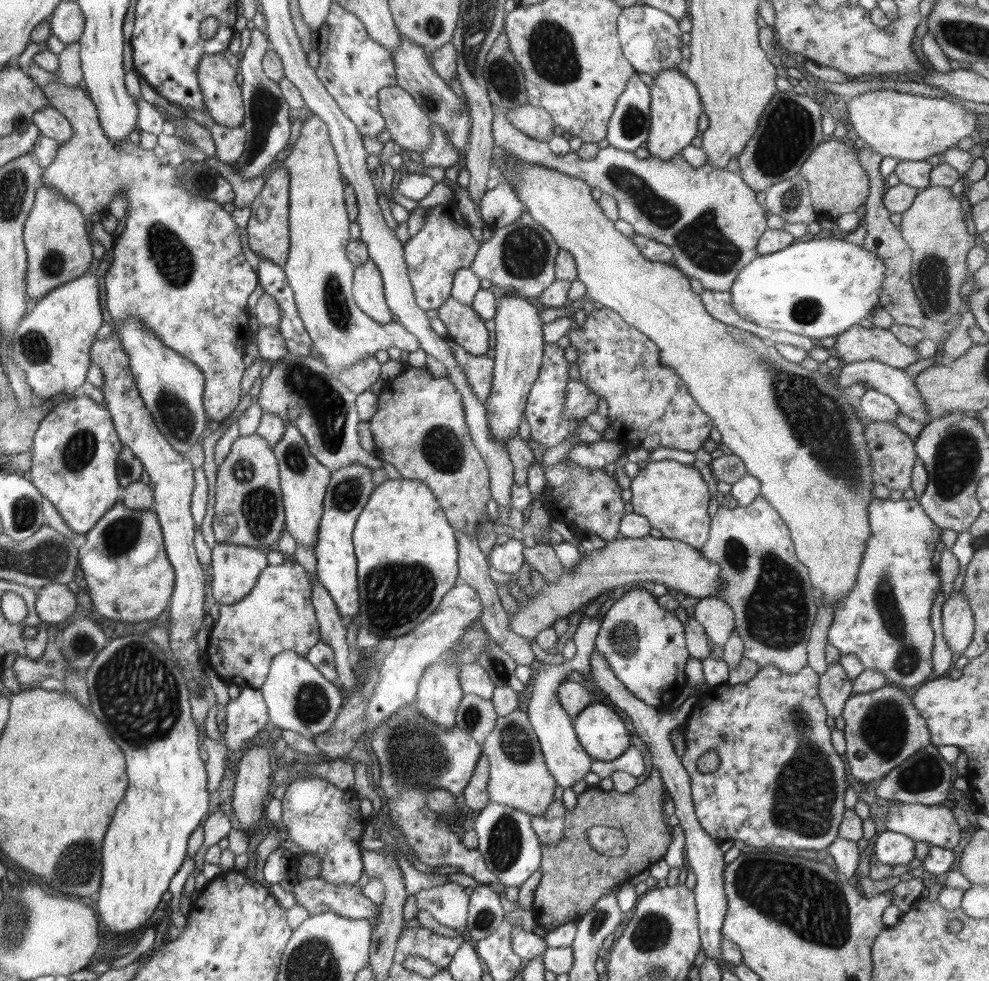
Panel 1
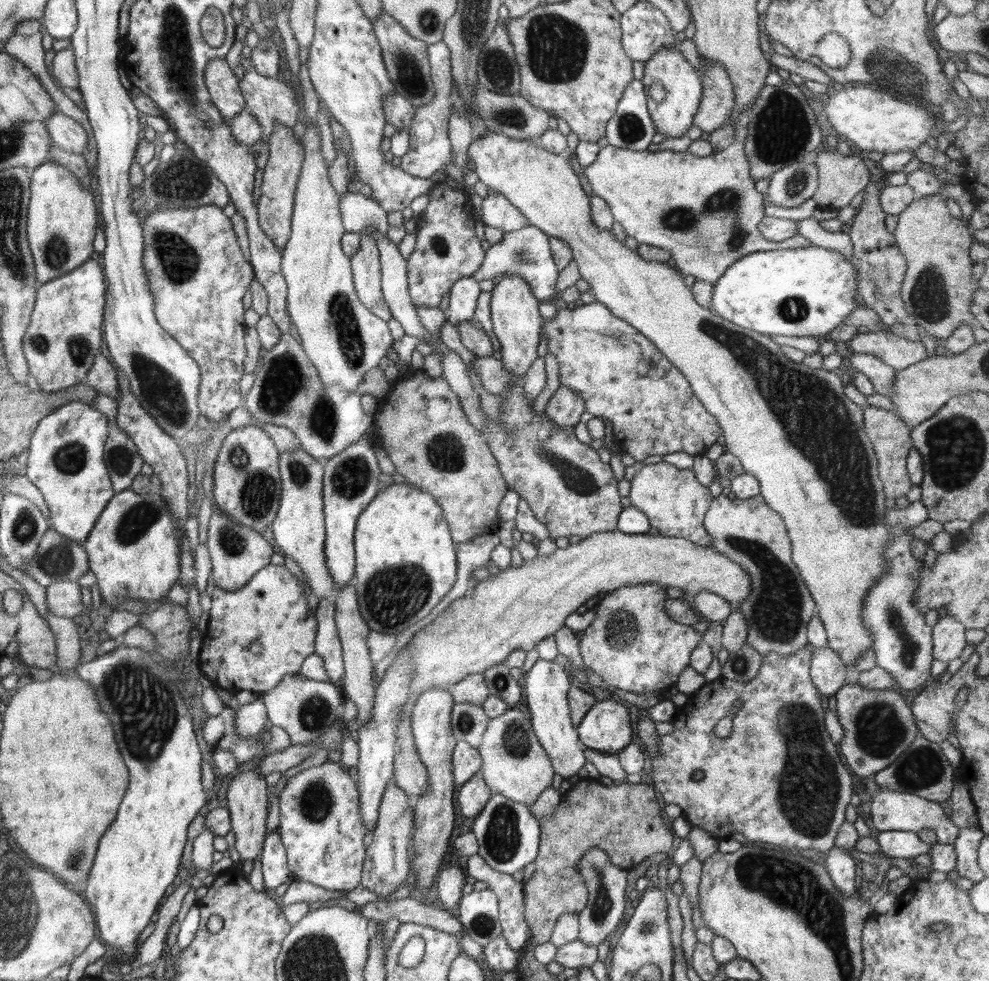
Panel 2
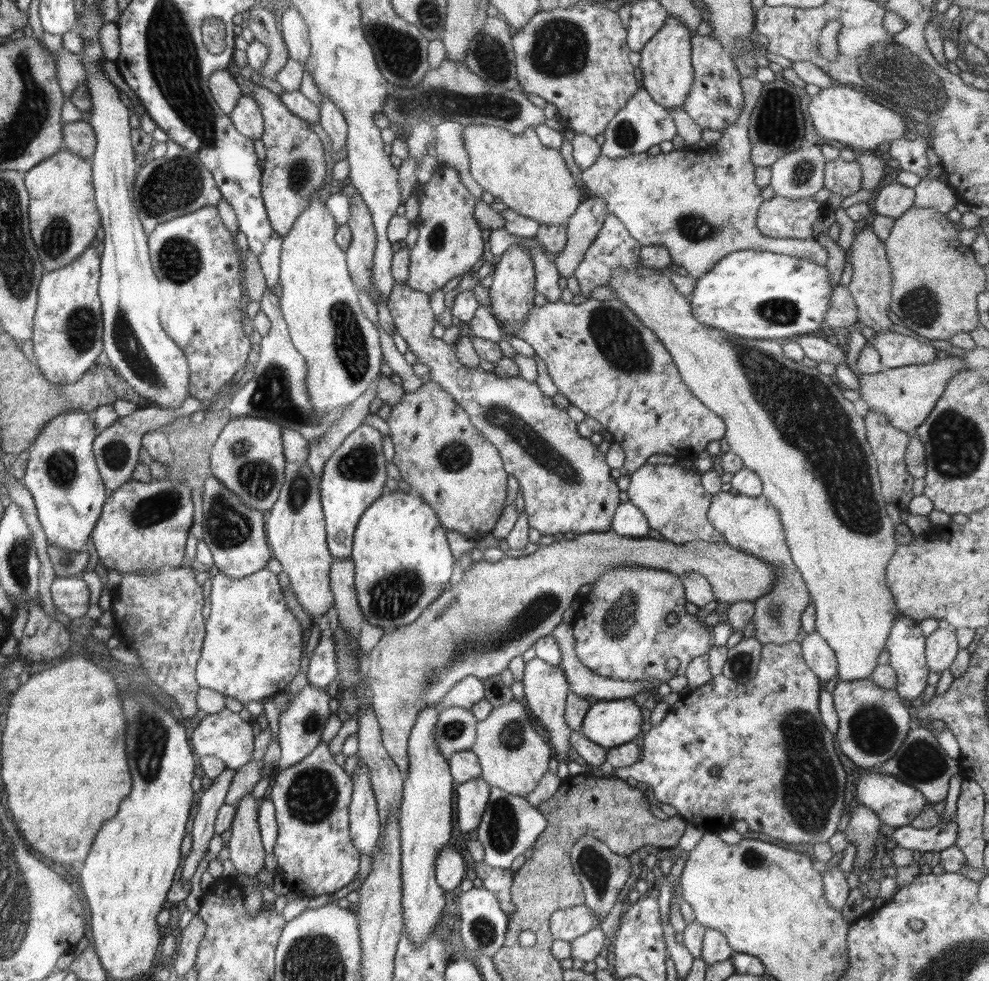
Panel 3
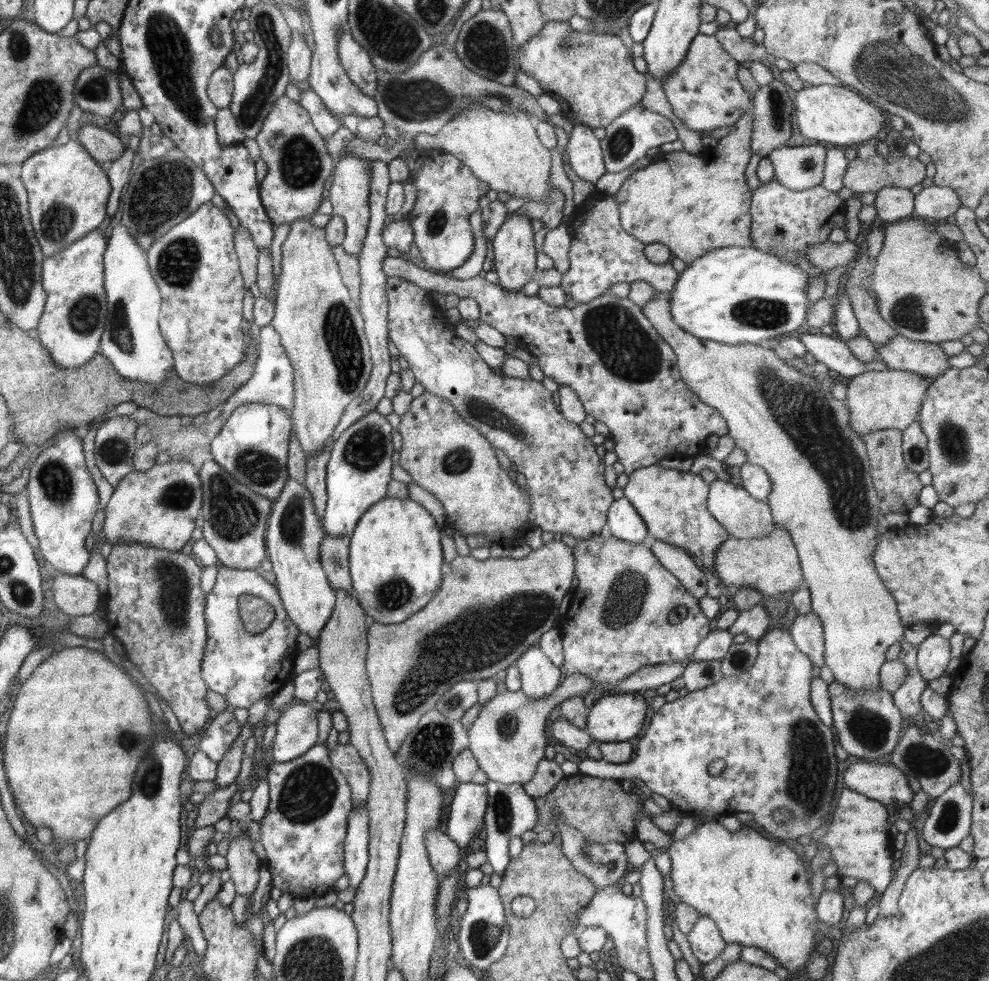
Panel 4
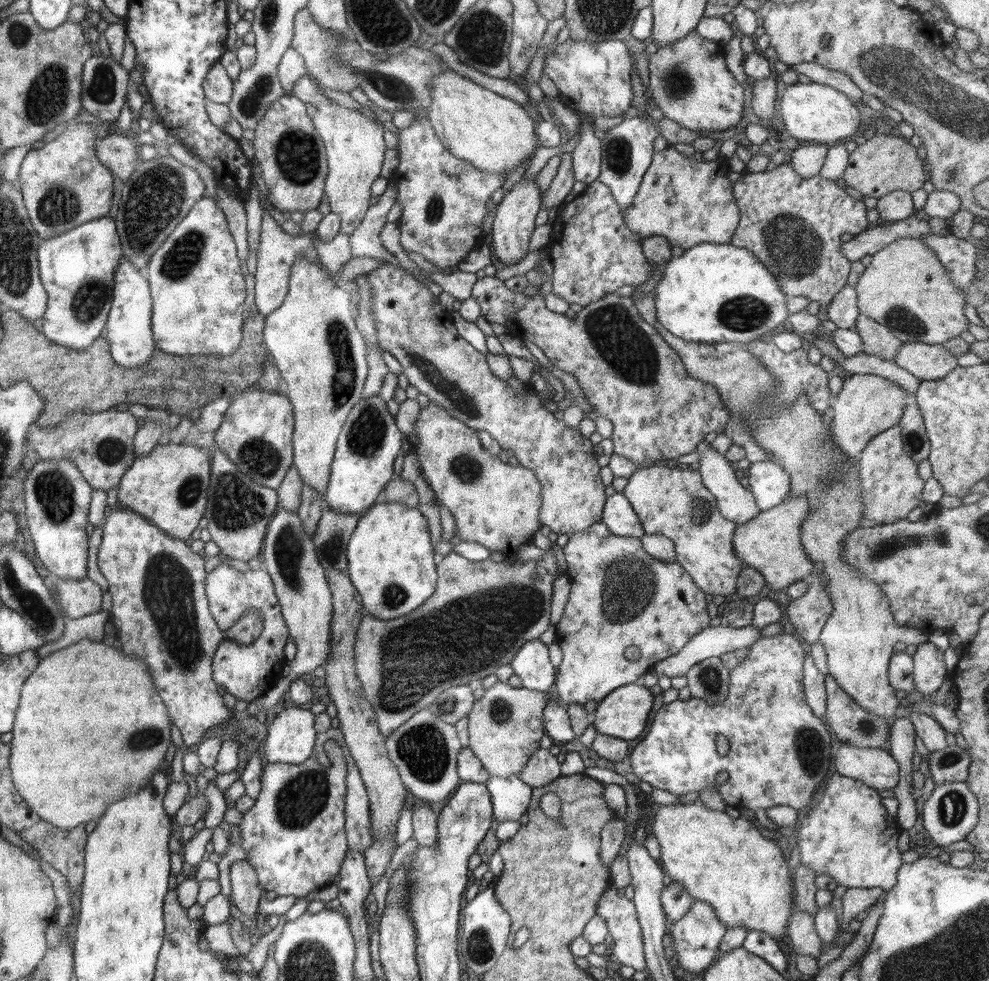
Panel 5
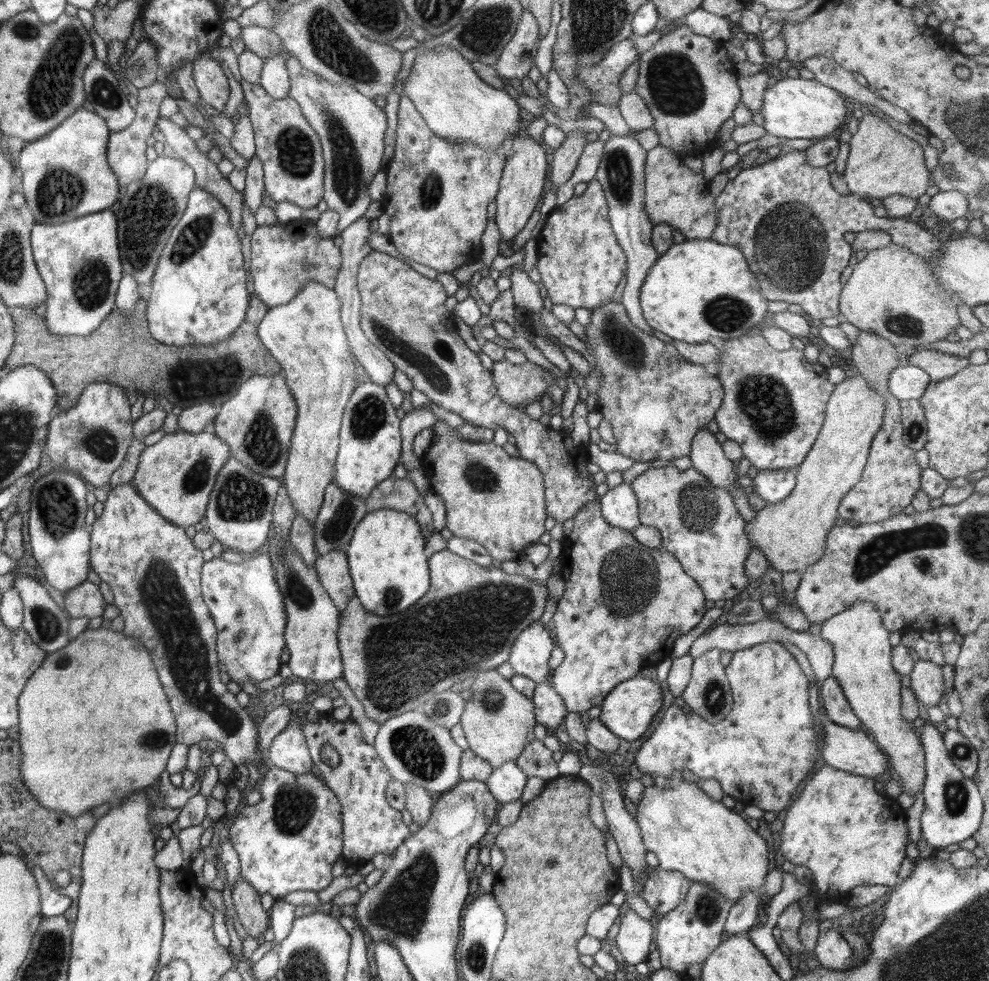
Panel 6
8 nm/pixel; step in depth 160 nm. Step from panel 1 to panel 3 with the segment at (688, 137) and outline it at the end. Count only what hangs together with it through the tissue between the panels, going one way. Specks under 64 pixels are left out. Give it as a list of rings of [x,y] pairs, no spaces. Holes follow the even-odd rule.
[[[667,15],[664,26],[651,38],[639,52],[639,67],[643,72],[643,87],[650,97],[665,109],[682,108],[686,97],[693,90],[694,69],[691,63],[691,38],[694,32],[689,30],[683,20]]]

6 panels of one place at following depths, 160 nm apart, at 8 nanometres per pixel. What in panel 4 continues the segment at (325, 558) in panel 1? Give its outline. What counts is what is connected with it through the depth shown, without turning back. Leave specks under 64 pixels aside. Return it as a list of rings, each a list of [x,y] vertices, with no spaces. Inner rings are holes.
[[[370,411],[350,428],[342,431],[331,448],[326,463],[327,505],[321,524],[329,536],[351,536],[360,517],[387,496],[388,483],[393,479],[392,426],[384,415]]]

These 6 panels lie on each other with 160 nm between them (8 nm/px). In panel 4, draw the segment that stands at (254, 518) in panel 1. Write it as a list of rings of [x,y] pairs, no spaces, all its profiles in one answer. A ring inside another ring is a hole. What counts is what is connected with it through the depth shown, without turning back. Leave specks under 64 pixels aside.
[[[243,404],[234,409],[212,439],[213,460],[252,492],[275,501],[289,479],[287,458],[290,435],[293,432],[290,411],[273,404]]]

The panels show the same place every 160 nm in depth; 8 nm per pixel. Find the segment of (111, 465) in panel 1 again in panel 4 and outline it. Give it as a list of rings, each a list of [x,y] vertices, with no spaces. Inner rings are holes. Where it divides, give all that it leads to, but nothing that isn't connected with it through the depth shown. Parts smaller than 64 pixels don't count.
[[[74,428],[56,434],[52,446],[37,456],[26,486],[34,532],[44,560],[56,572],[82,575],[91,557],[85,547],[86,536],[91,531],[96,512],[101,509],[96,484],[84,461],[82,437],[74,432]]]

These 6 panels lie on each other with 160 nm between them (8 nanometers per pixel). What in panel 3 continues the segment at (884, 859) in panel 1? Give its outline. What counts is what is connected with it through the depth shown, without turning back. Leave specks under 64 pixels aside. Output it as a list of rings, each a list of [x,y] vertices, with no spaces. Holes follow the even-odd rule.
[[[955,818],[950,821],[941,821],[929,828],[914,828],[914,826],[900,826],[891,835],[897,846],[913,850],[920,856],[922,853],[936,851],[938,853],[955,844],[958,836],[958,825]]]

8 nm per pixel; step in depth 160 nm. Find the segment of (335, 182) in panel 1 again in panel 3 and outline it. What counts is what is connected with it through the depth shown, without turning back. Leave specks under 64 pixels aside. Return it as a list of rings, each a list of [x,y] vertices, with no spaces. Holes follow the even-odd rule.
[[[316,193],[309,198],[306,210],[298,216],[292,229],[282,240],[279,272],[282,297],[279,305],[287,322],[291,341],[306,361],[310,402],[317,415],[323,417],[330,411],[339,411],[344,405],[350,405],[371,388],[381,372],[383,354],[380,326],[374,324],[360,308],[357,287],[347,267],[346,253],[334,242],[338,226],[329,208],[326,208],[318,196]]]

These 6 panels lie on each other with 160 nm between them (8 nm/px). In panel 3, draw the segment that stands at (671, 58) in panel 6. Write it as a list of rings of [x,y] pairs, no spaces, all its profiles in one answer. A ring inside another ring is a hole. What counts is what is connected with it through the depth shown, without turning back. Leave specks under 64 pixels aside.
[[[693,34],[691,38],[691,63],[694,69],[693,90],[686,97],[682,109],[702,130],[708,129],[723,133],[742,114],[744,91],[741,76],[733,58],[723,49],[717,38],[711,35]]]

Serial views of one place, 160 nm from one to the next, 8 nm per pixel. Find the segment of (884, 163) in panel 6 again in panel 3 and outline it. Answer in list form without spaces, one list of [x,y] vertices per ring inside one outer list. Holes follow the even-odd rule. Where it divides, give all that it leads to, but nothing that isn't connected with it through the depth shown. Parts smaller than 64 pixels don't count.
[[[841,158],[838,160],[830,160],[827,162],[824,170],[824,186],[829,188],[832,194],[840,194],[842,198],[847,196],[852,196],[855,192],[861,188],[863,180],[863,175],[861,172],[861,167],[858,162],[846,162]]]

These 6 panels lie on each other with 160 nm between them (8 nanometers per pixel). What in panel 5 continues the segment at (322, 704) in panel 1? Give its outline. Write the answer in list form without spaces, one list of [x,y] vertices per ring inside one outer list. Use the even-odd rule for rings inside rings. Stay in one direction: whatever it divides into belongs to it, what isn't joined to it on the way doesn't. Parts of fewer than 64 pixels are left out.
[[[303,706],[282,710],[268,722],[264,756],[269,763],[302,764],[313,754],[316,730],[315,715]]]

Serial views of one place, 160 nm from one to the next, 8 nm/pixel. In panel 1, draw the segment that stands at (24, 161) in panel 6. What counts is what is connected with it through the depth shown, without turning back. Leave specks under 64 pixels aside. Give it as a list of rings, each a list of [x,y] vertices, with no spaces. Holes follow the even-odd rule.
[[[41,185],[37,188],[32,210],[29,212],[23,229],[23,242],[27,252],[26,292],[28,298],[36,301],[58,288],[85,274],[93,264],[93,244],[86,229],[85,217],[73,202],[70,202],[51,186]]]

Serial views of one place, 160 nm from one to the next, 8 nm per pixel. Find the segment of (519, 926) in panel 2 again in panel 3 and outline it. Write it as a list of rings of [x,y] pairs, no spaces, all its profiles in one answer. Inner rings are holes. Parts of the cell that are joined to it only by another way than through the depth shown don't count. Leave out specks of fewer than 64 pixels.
[[[476,862],[474,864],[476,876],[482,879],[482,887],[493,892],[498,899],[500,908],[507,914],[511,914],[516,910],[515,904],[511,901],[511,888],[513,881],[513,873],[510,869],[494,868],[484,862]]]

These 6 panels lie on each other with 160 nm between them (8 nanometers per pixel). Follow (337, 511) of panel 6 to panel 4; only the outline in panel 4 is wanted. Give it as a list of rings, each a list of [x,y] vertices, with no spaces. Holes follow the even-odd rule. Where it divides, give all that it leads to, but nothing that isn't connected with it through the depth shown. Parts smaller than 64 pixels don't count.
[[[325,534],[320,547],[320,560],[330,587],[336,591],[353,594],[349,569],[350,536]]]

